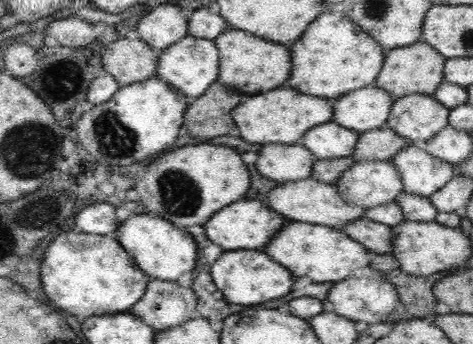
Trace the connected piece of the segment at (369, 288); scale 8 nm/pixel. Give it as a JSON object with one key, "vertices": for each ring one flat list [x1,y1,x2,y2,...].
{"vertices":[[366,277,344,278,335,283,326,298,327,307,337,314,353,322,365,322,367,325,389,322,392,312,399,303,397,287,385,277,381,280]]}

